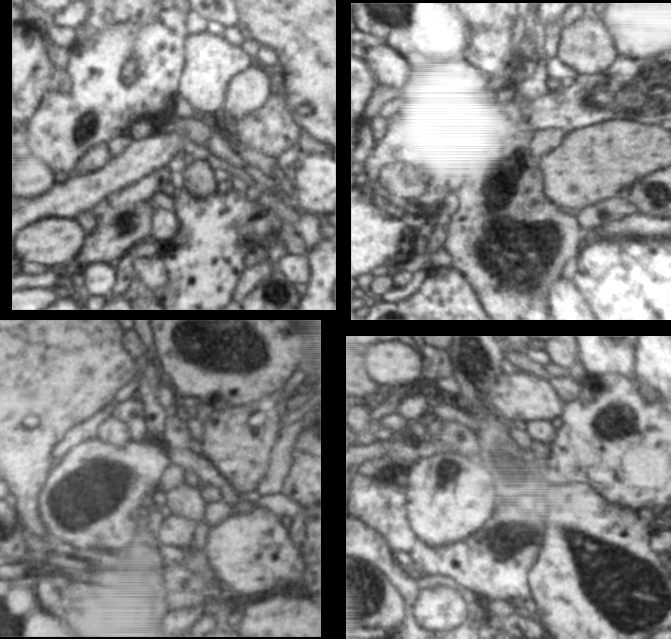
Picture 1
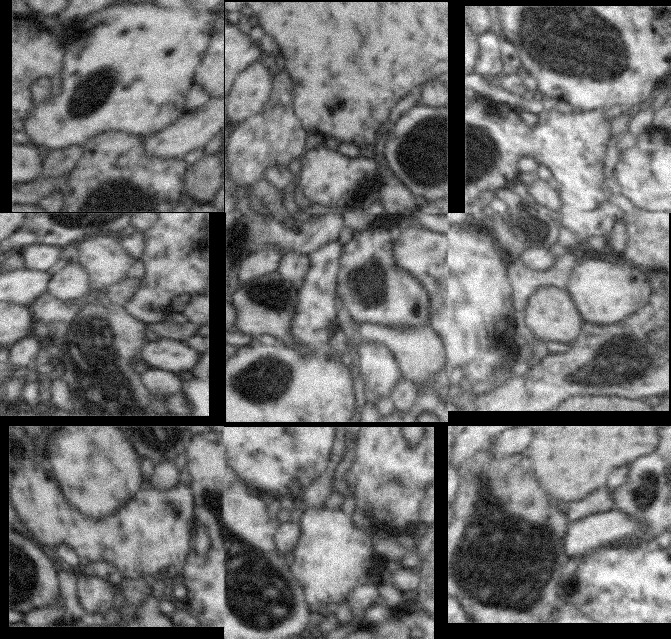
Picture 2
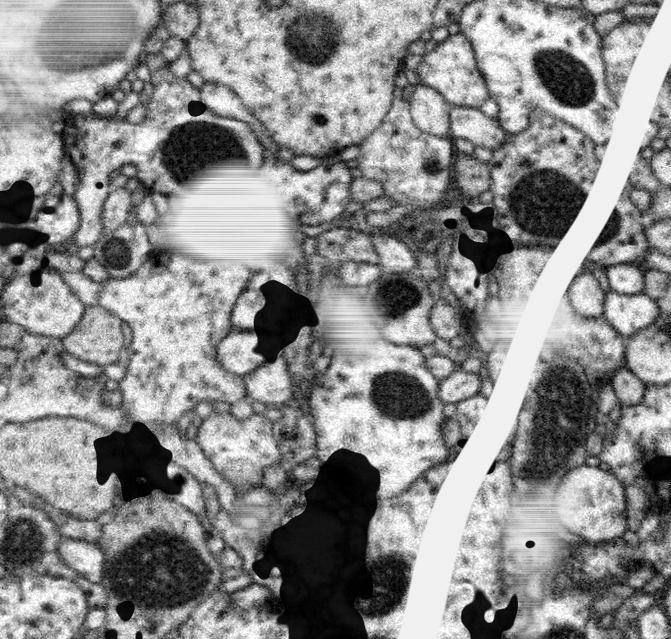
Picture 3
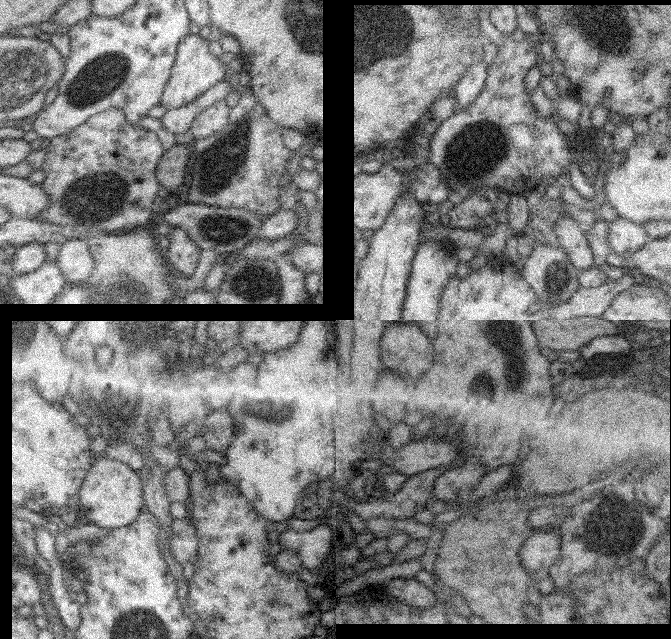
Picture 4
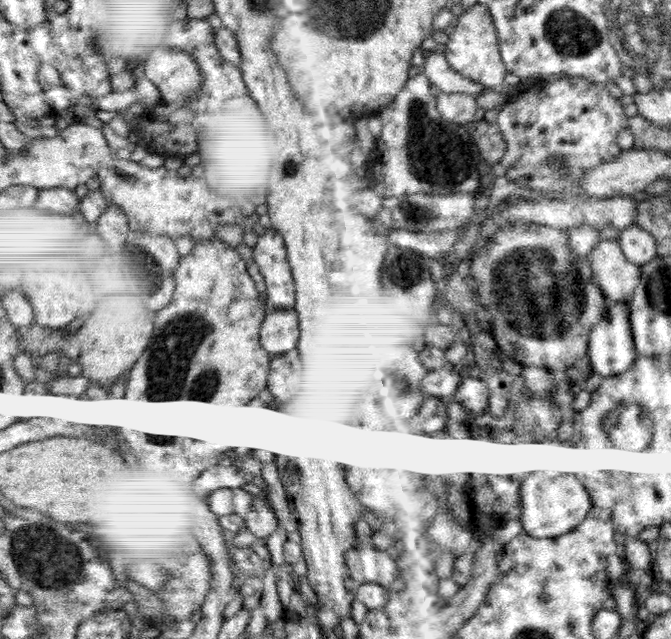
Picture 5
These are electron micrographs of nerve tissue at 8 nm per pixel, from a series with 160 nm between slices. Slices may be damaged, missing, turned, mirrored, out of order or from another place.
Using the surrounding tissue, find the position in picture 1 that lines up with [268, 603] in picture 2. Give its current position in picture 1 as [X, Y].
[643, 608]

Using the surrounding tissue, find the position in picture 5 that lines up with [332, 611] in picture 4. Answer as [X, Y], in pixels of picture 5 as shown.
[333, 624]

